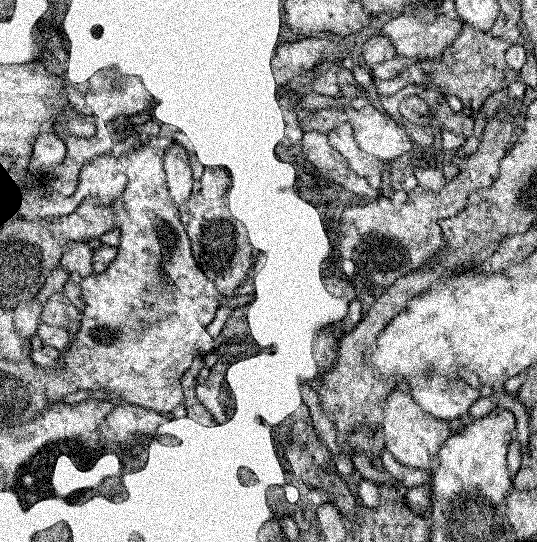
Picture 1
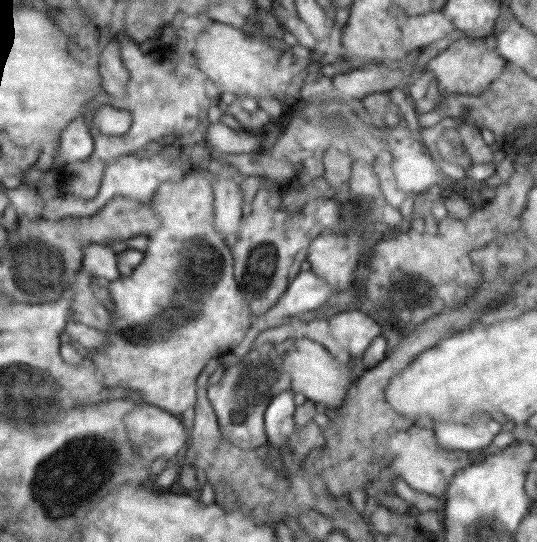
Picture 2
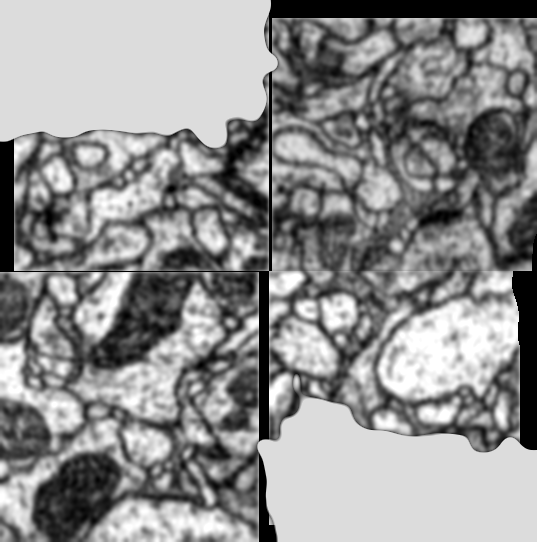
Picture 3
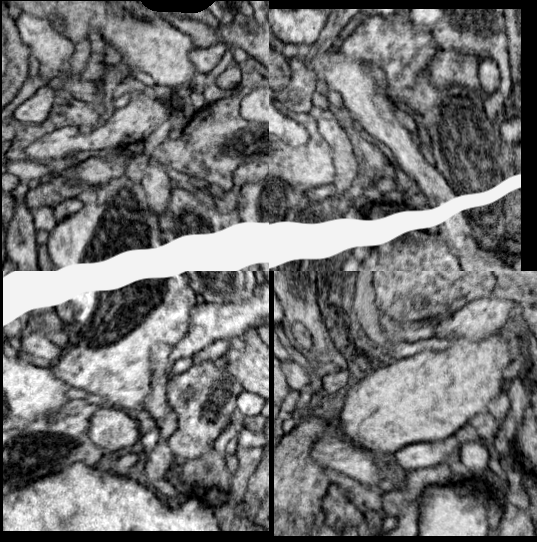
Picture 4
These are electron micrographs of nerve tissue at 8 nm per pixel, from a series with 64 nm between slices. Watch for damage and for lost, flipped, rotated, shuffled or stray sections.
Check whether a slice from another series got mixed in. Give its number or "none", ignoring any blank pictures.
none

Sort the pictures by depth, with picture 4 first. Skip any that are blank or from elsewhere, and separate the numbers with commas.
4, 3, 2, 1

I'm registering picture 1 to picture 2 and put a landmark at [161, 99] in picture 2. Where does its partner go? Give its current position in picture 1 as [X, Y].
[108, 85]

